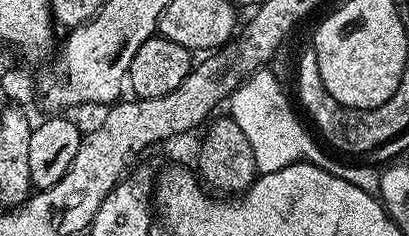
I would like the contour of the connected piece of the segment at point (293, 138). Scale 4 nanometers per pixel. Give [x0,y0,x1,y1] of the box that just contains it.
[230,69,378,192]

